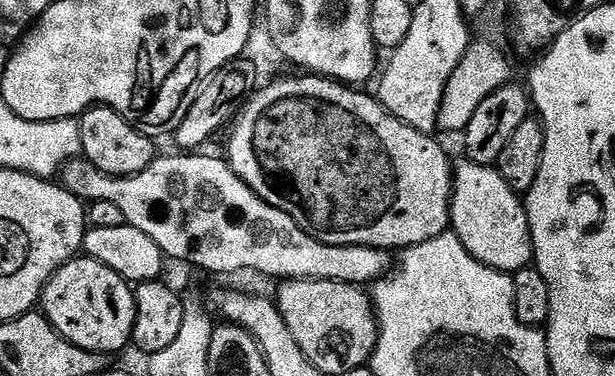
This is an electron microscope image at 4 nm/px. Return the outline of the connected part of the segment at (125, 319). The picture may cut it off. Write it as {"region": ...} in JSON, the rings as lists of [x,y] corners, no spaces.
{"region":[[[74,258],[66,262],[53,277],[46,282],[45,290],[39,301],[43,314],[67,338],[67,342],[75,342],[75,346],[83,346],[83,350],[114,354],[120,348],[129,348],[133,338],[135,326],[135,310],[137,298],[129,281],[124,280],[115,270],[107,270],[99,262],[88,258]]]}

